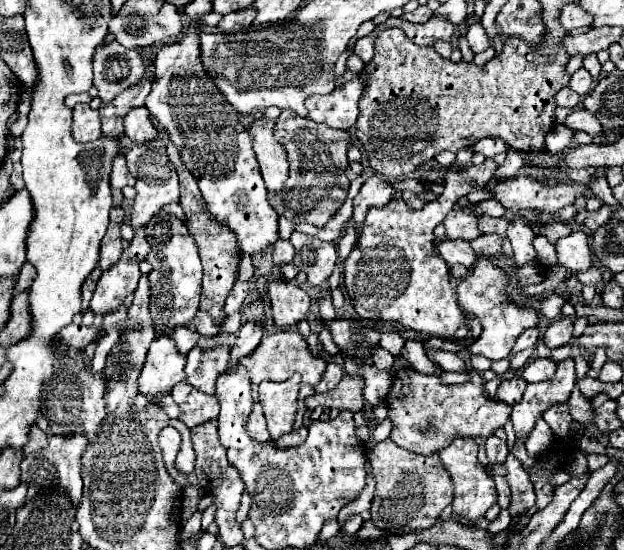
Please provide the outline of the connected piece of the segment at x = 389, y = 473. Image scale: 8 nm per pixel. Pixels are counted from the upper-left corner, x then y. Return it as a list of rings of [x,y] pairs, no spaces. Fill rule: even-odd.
[[[385,439],[373,447],[371,465],[377,479],[371,519],[385,533],[419,533],[431,529],[441,511],[451,505],[453,485],[449,485],[449,473],[445,473],[439,453],[411,453],[395,441]]]

